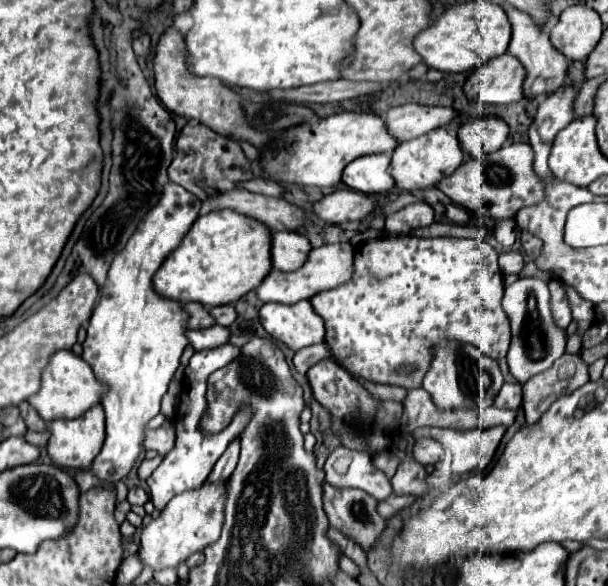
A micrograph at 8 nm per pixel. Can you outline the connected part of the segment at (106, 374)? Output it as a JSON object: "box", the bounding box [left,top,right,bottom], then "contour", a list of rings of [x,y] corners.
{"box":[82,182,202,484],"contour":[[[168,182],[162,200],[148,212],[142,224],[138,224],[126,248],[114,258],[100,302],[92,312],[88,336],[82,344],[82,358],[90,364],[98,382],[108,388],[102,396],[106,440],[90,466],[92,474],[102,482],[116,484],[132,472],[144,450],[146,426],[160,412],[160,400],[166,394],[168,384],[180,366],[182,350],[188,344],[184,336],[188,330],[188,316],[182,312],[182,304],[158,296],[152,288],[152,276],[164,258],[178,248],[180,240],[198,218],[200,206],[202,202],[192,192]]]}

